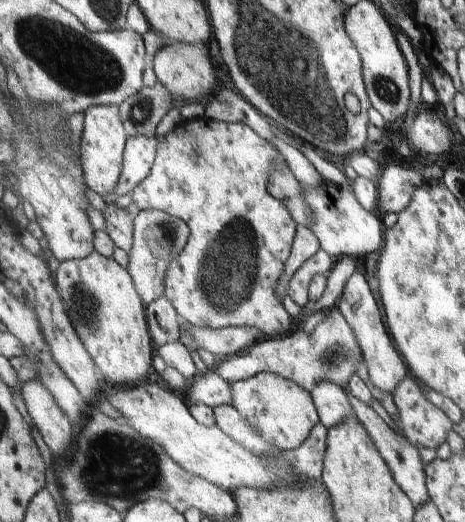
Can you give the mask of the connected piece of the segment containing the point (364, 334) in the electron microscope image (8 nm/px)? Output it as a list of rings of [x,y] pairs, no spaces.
[[[358,271],[350,277],[337,307],[346,315],[350,326],[356,331],[356,336],[362,345],[362,351],[364,351],[365,362],[368,365],[370,381],[374,383],[374,387],[394,395],[407,377],[407,363],[404,363],[402,355],[396,351],[396,347],[392,343],[391,333],[388,333],[387,325],[384,325],[384,319],[382,319],[380,305],[376,303],[372,289],[363,274],[362,271]]]

